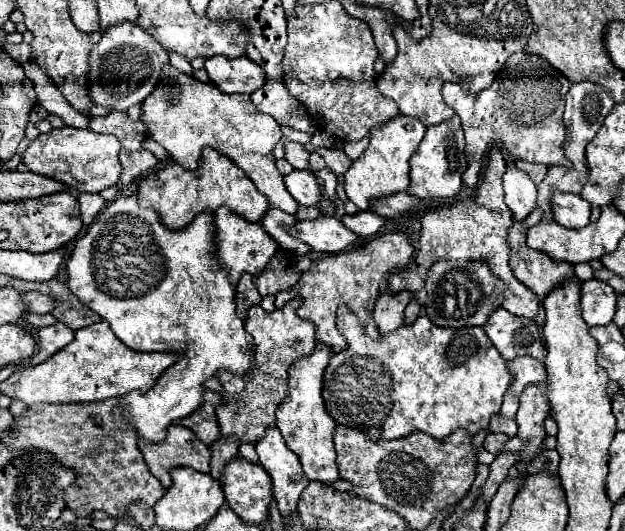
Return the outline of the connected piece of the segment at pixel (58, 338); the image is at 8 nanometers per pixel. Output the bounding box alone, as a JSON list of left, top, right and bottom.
[22,322,74,364]

